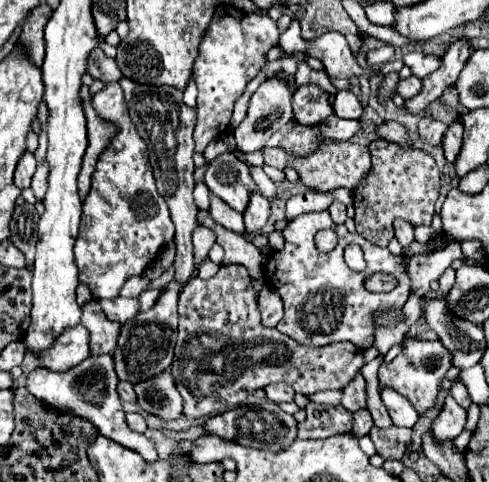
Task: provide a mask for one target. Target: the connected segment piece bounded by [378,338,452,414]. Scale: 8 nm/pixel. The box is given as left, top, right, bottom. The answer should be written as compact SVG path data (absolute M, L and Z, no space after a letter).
M408 338L404 342L402 352L392 362L380 366L378 380L380 380L380 386L390 386L402 396L406 396L416 406L416 410L422 414L426 408L430 408L436 402L440 382L450 366L452 366L452 356L448 356L448 350L438 340L424 342L424 340Z

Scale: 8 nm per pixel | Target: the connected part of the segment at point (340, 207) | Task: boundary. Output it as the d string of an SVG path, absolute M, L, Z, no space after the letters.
M332 202L330 208L328 208L328 212L330 212L330 216L332 216L332 220L334 220L336 224L344 224L344 220L346 220L346 206L344 206L344 204Z

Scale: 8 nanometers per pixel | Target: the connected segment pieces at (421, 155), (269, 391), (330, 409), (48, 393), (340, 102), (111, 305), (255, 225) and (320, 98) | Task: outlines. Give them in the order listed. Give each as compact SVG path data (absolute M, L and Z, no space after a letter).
M384 138L374 140L368 148L372 152L372 172L368 172L368 176L364 178L364 184L360 184L360 188L356 188L356 192L352 192L354 208L356 208L354 220L356 220L356 230L360 236L364 236L366 240L370 240L376 246L386 248L390 244L390 240L394 238L394 220L396 218L402 218L412 226L430 226L432 224L434 204L440 194L440 170L430 154L416 150L416 148L400 148L398 144L392 144Z
M270 384L268 388L264 388L266 396L276 402L276 404L282 404L282 402L292 402L294 400L294 392L292 388L288 388L286 384Z
M310 402L304 410L308 418L298 424L300 438L330 438L336 434L352 432L352 412L348 412L342 404L328 406Z
M100 354L100 356L88 356L78 366L66 370L66 372L52 372L48 368L36 368L26 376L26 388L30 394L34 394L38 400L58 408L58 410L72 410L74 414L88 418L102 436L114 440L116 444L130 448L138 452L146 460L158 460L154 444L144 436L136 434L126 426L124 410L120 404L120 396L116 392L118 376L114 370L114 356L112 354Z
M340 90L335 96L333 112L336 112L340 118L360 118L363 109L352 91Z
M112 298L112 300L98 300L108 314L110 320L126 324L140 312L140 300L138 298Z
M256 192L256 196L252 196L252 200L244 212L246 234L250 234L250 236L258 234L266 226L268 218L270 218L270 204L260 192Z
M300 86L292 98L292 108L300 126L312 126L332 114L328 92L320 90L318 86Z

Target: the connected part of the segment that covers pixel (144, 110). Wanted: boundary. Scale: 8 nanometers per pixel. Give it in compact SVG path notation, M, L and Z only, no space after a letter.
M128 78L120 80L120 86L126 94L126 106L130 118L140 134L140 138L148 144L150 164L156 178L156 188L160 196L166 200L170 208L172 222L176 226L176 260L174 260L174 280L180 286L186 286L194 276L194 252L192 252L192 232L198 226L198 206L194 202L194 124L196 124L196 108L190 108L182 100L182 92L174 86L146 86L136 84Z

